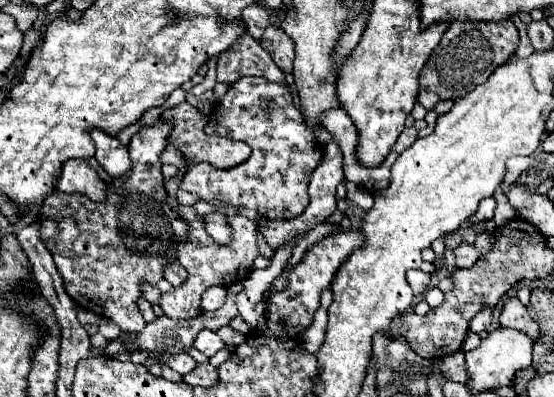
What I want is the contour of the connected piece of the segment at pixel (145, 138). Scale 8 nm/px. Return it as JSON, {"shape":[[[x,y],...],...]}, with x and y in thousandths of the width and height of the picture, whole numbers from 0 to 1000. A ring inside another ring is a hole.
{"shape":[[[283,307],[276,317],[258,317],[255,332],[236,348],[236,423],[229,428],[229,438],[200,448],[193,458],[193,494],[186,509],[171,509],[153,489],[117,489],[96,479],[81,499],[74,524],[74,605],[96,640],[121,741],[135,751],[139,771],[208,811],[226,841],[251,841],[258,821],[265,821],[247,771],[247,756],[258,746],[255,715],[283,715],[294,700],[298,670],[319,655],[319,620],[334,610],[338,589],[338,554],[316,539],[312,519],[301,509],[301,484],[294,474],[291,383],[301,368],[305,332],[305,312]]]}

